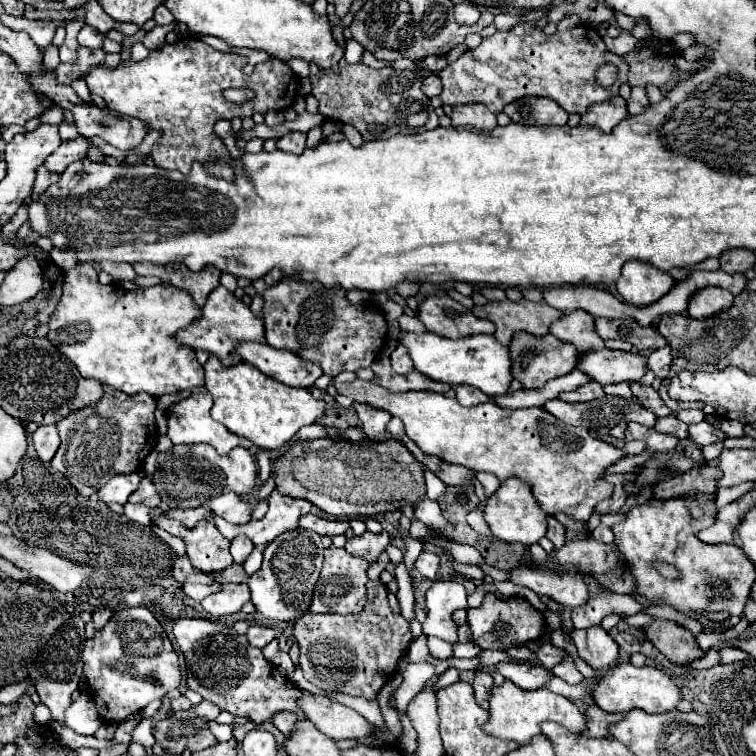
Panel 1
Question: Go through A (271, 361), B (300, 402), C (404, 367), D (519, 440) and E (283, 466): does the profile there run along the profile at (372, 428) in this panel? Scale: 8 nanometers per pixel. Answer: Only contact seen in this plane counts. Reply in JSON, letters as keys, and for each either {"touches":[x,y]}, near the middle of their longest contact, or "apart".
{"A":"apart","B":"apart","C":"apart","D":{"touches":[374,406]},"E":{"touches":[372,440]}}

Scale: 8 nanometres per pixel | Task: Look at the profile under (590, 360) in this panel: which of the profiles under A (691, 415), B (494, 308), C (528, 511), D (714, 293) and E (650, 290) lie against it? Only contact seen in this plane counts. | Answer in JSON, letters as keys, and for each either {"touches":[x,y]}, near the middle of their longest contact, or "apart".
{"A":"apart","B":"apart","C":"apart","D":"apart","E":"apart"}

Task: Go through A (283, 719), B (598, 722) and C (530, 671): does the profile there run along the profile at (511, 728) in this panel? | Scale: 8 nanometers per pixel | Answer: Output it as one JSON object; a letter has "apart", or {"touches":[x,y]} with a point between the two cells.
{"A":"apart","B":{"touches":[585,721]},"C":{"touches":[524,688]}}

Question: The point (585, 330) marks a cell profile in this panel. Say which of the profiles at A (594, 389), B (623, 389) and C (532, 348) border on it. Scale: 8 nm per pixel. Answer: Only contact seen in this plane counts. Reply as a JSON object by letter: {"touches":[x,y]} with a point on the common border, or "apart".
{"A":"apart","B":"apart","C":{"touches":[564,341]}}

